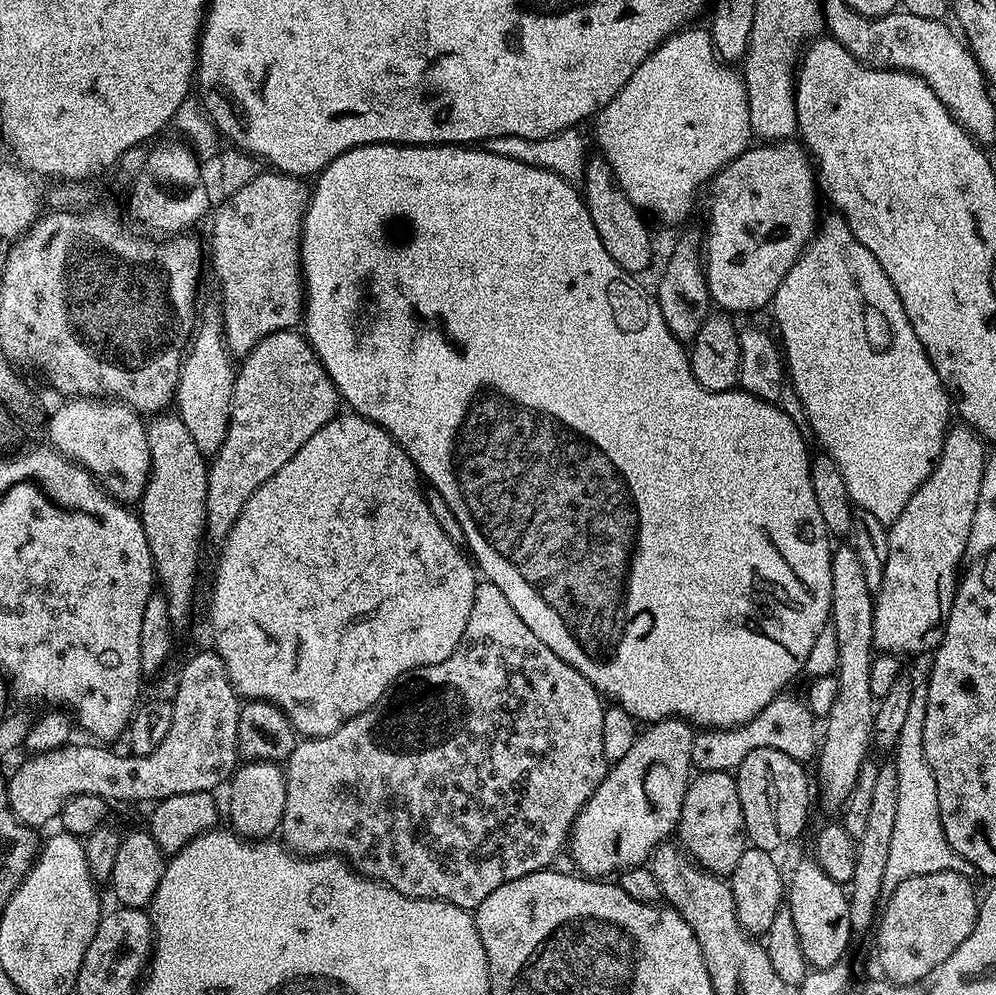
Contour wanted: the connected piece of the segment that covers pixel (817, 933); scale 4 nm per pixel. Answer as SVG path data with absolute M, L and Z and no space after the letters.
M807 858L796 869L792 876L786 880L786 908L794 920L794 927L798 934L798 944L801 946L805 962L813 969L832 968L845 959L844 951L848 948L848 942L854 938L854 931L850 922L850 906L848 905L848 892L845 885L834 882L830 874L826 874L816 865L815 859Z

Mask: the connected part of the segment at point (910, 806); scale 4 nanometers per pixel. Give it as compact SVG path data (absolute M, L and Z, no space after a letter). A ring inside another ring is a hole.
M920 682L912 689L910 711L902 725L902 734L894 749L894 761L898 774L897 810L895 811L894 832L890 839L890 854L887 855L886 872L882 877L881 890L890 894L906 878L918 874L935 872L957 872L966 877L973 875L974 869L962 854L950 846L942 830L942 818L938 810L938 786L934 774L926 762L926 750L922 742L922 730L926 726L927 683Z

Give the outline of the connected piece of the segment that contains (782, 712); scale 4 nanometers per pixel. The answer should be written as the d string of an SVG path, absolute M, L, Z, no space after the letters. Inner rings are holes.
M782 694L770 701L754 719L734 728L708 728L697 731L694 735L691 760L693 767L705 772L733 771L740 767L742 758L756 749L780 750L801 762L815 755L818 744L818 730L814 728L816 718L807 705Z

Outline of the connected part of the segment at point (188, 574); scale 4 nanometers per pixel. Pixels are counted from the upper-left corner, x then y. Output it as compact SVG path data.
M156 414L147 421L152 469L138 501L140 525L150 546L155 579L168 603L173 629L180 630L192 616L196 575L200 572L200 539L206 536L206 494L209 461L198 450L179 415Z

